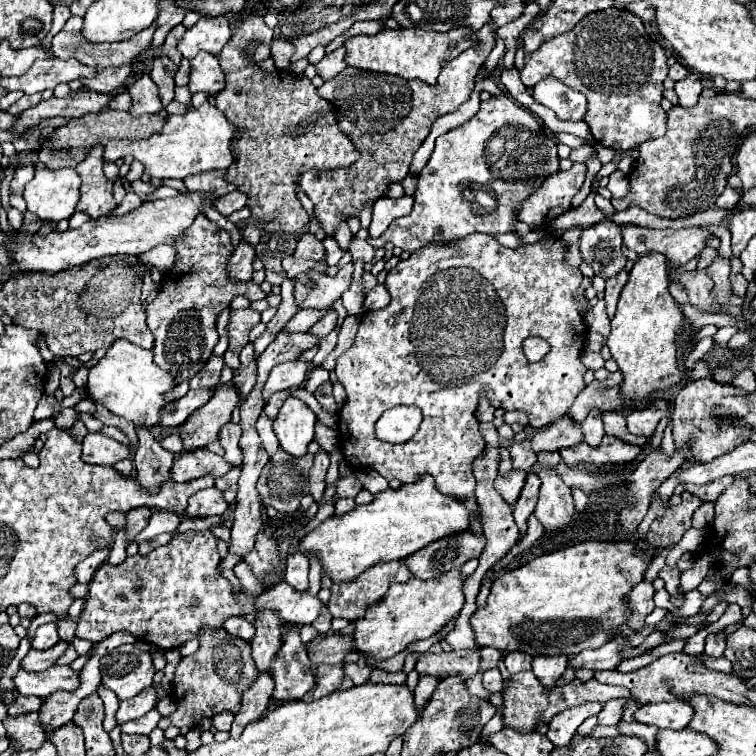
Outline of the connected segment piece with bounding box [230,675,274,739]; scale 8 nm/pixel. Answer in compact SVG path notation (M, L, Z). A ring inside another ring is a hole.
M258 675L256 683L242 697L242 709L236 713L230 729L232 739L238 739L248 723L254 723L264 717L272 691L274 691L274 679L270 675Z

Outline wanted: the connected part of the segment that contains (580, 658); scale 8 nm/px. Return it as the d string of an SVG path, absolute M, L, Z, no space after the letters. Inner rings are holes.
M616 637L612 641L608 641L606 645L602 645L600 649L588 649L588 651L582 651L574 657L570 657L568 661L568 667L572 667L574 671L576 669L590 669L590 671L604 671L604 669L612 669L616 667L622 657L618 655L618 645L622 643L628 643L626 639L622 637Z

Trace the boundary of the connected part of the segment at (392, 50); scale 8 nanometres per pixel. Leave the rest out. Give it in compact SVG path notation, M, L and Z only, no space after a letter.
M456 27L448 33L424 29L384 29L376 35L358 35L344 43L346 63L358 69L392 73L406 79L420 79L428 85L436 85L440 67L476 43L476 37L468 37L468 33L470 31L466 27Z

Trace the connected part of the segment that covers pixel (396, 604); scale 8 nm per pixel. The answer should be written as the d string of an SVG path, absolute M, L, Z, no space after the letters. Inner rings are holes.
M456 569L428 581L408 579L406 583L392 583L386 597L374 605L368 605L364 615L360 615L354 621L356 651L366 657L372 657L374 661L384 661L404 651L410 643L432 637L444 627L448 619L458 617L464 605L462 595L464 579L466 577L460 575L460 569Z

